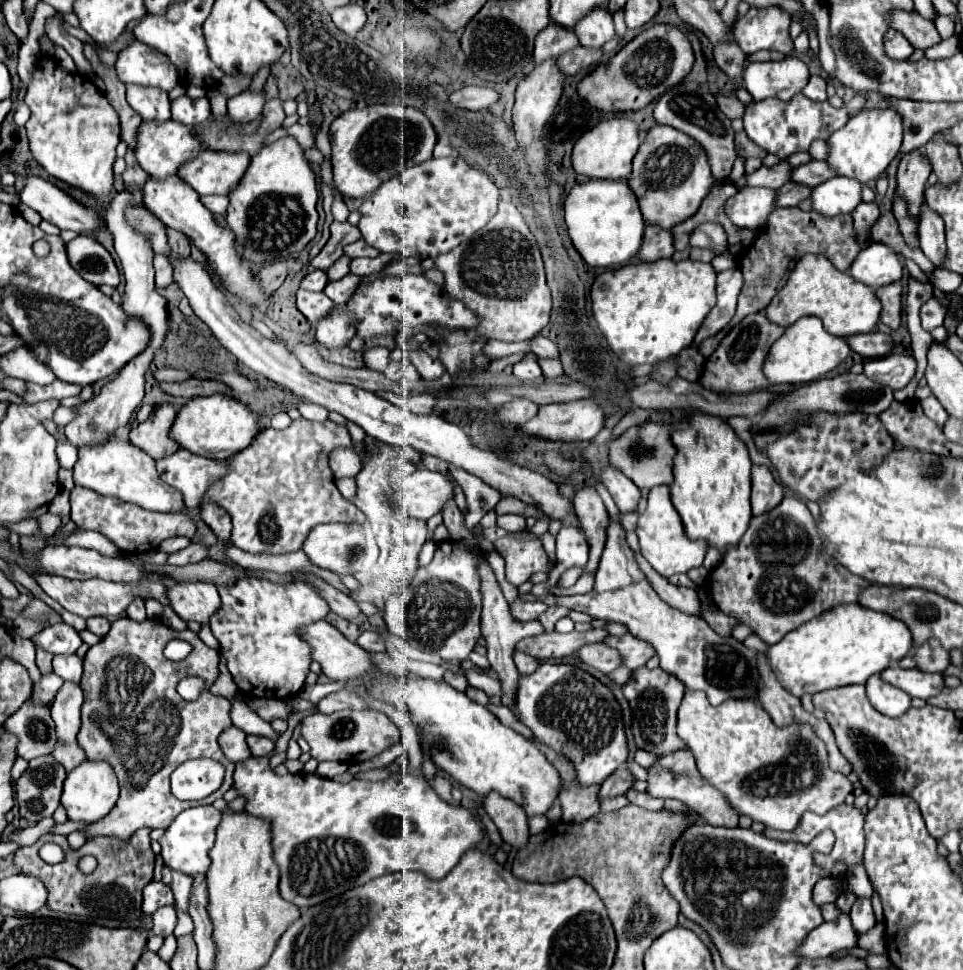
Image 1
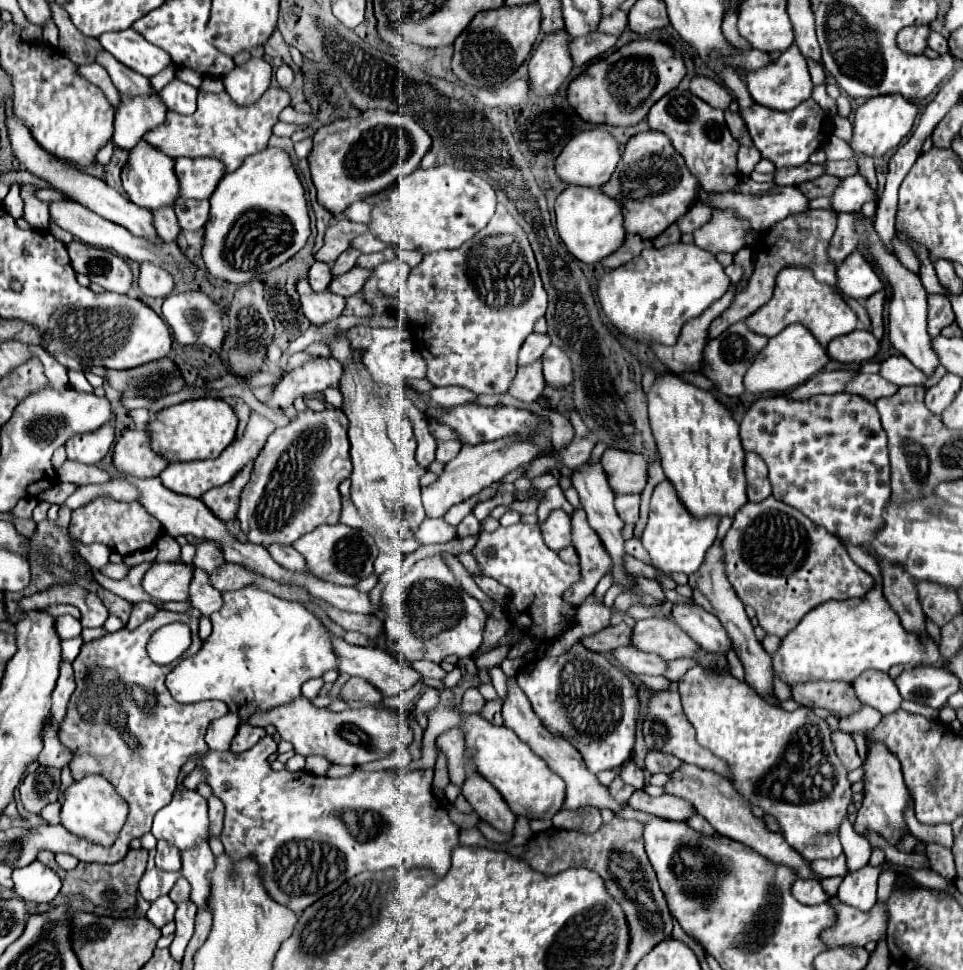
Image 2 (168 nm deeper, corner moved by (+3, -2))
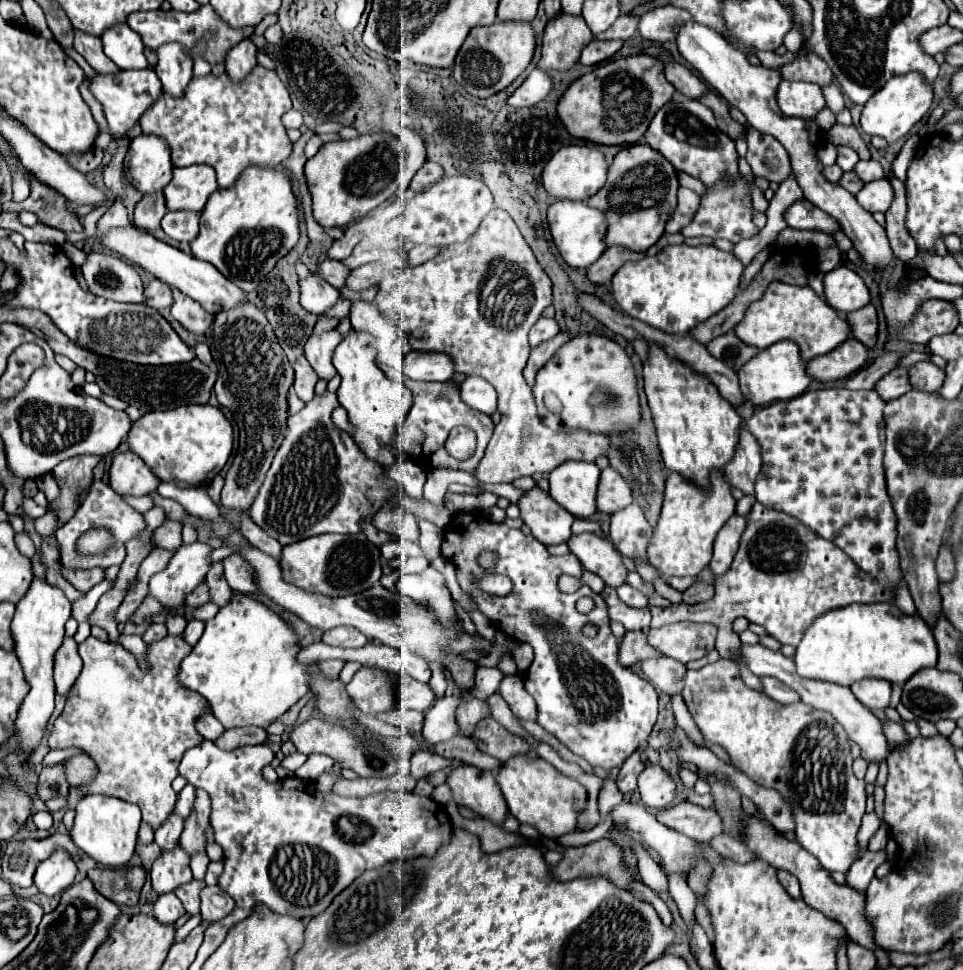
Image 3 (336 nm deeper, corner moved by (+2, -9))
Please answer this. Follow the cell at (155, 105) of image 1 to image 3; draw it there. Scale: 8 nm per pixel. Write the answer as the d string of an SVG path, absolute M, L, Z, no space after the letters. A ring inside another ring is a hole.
M82 31L74 33L74 49L90 63L90 67L100 73L100 75L116 75L120 69L116 67L116 63L112 63L112 59L108 59L102 51L102 43L100 37L92 37L86 35Z

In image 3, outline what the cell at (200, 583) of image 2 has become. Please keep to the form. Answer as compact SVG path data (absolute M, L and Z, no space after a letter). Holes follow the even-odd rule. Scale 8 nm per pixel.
M212 563L210 571L206 575L206 583L208 583L208 591L212 595L212 603L216 603L218 607L228 605L228 601L232 597L232 589L228 587L228 583L224 579L222 563Z

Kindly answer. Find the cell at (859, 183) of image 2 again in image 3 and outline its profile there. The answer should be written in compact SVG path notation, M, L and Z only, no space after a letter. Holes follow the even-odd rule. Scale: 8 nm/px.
M888 179L870 181L856 195L856 201L860 203L860 207L866 209L868 213L876 213L876 211L886 213L892 199L894 199L894 189Z

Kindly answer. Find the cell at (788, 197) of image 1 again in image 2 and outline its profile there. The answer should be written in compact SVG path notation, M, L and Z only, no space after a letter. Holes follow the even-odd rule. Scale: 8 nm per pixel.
M823 174L823 176L819 176L819 178L813 180L813 182L803 182L803 184L799 186L799 190L803 190L803 194L805 194L809 200L819 198L819 196L827 196L827 198L829 198L839 184L841 184L841 178L831 176L831 174Z

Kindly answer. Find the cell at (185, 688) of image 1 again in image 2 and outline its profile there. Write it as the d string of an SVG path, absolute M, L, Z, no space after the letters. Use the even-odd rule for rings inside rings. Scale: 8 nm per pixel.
M247 586L243 590L223 592L223 608L211 614L213 632L195 656L183 658L169 674L167 688L177 702L193 704L199 700L221 700L227 704L231 714L237 714L243 720L249 720L253 712L265 712L275 706L287 704L301 696L301 684L323 676L327 670L337 670L339 660L333 652L333 644L327 628L299 602L281 600L269 592L259 590L257 586Z

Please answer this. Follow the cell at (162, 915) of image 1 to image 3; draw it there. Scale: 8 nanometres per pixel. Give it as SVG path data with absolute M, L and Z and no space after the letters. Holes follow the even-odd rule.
M174 893L160 895L158 901L154 903L154 917L156 917L156 921L162 923L162 925L172 925L172 923L176 923L184 913L186 913L186 911L184 911L180 899L178 899Z

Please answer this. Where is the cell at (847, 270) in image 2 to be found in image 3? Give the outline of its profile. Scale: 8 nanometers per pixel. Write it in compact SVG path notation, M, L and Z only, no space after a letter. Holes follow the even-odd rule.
M836 267L824 275L824 293L836 311L856 311L870 303L870 291L862 277L850 267Z

